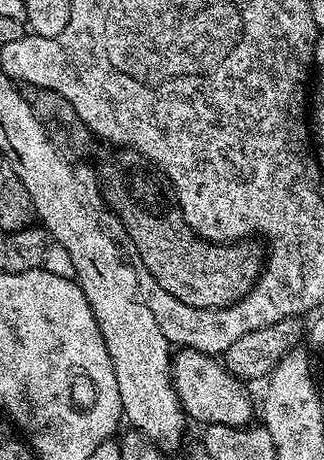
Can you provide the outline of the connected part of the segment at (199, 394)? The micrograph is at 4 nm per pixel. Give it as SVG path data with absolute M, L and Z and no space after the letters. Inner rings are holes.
M178 348L171 357L171 376L181 400L181 410L190 422L207 425L248 425L254 420L255 405L249 398L246 382L234 377L216 356Z

